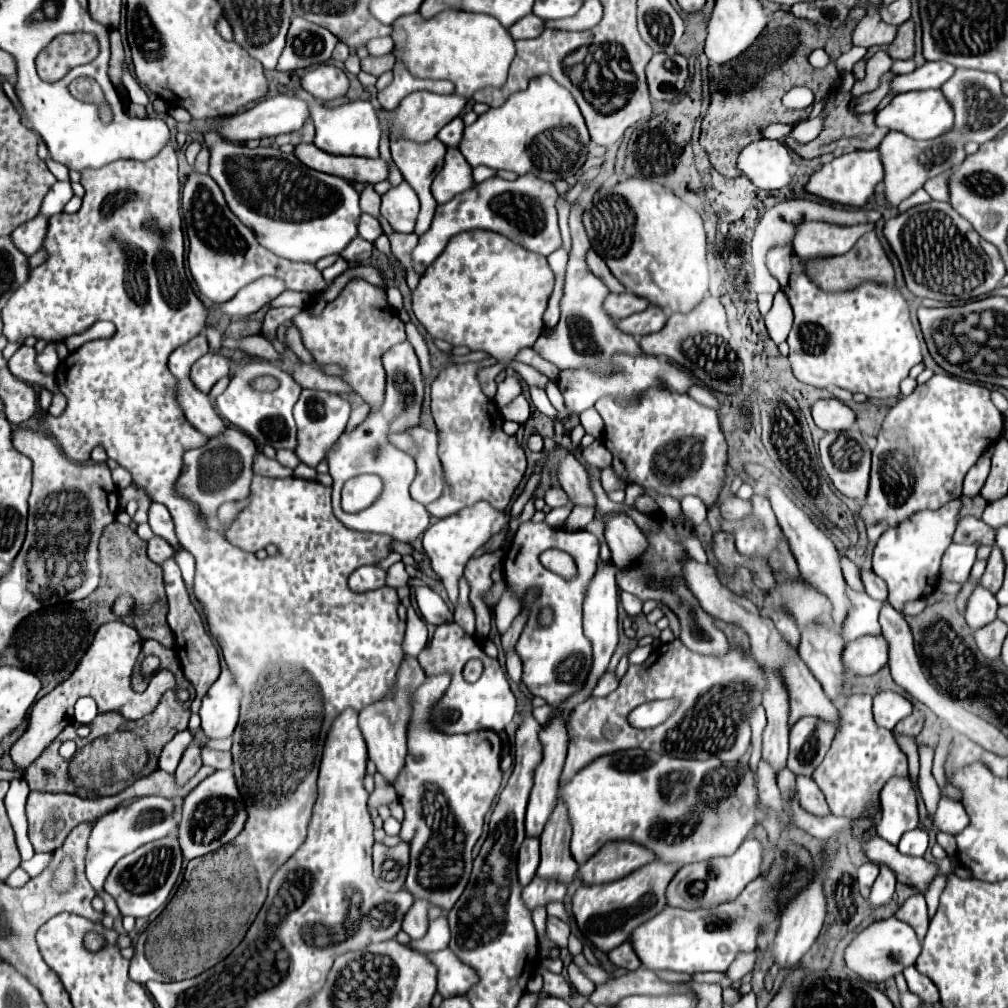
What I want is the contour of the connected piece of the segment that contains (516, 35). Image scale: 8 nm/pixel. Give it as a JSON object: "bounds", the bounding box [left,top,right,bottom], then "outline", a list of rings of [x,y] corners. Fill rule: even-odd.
{"bounds":[508,14,544,40],"outline":[[[528,14],[526,18],[520,18],[514,26],[508,28],[510,36],[514,40],[522,40],[522,38],[536,38],[540,36],[544,30],[544,20],[534,16],[534,14]]]}

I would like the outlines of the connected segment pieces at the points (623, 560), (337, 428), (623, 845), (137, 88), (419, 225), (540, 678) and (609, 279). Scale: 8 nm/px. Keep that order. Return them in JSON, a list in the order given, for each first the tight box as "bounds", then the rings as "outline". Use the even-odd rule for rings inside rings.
[{"bounds":[604,514,646,570],"outline":[[[626,514],[614,516],[606,524],[604,536],[612,550],[612,562],[618,570],[622,570],[622,566],[630,566],[630,562],[634,562],[634,558],[646,550],[646,536]]]},{"bounds":[294,390,350,468],"outline":[[[302,390],[298,402],[294,406],[294,420],[297,426],[296,456],[310,468],[326,456],[326,450],[340,438],[350,418],[350,402],[340,398],[338,394],[328,394],[320,390]]]},{"bounds":[578,842,656,886],"outline":[[[608,842],[578,868],[578,878],[586,886],[606,884],[638,870],[652,860],[656,860],[656,856],[644,846],[634,842]]]},{"bounds":[122,60,149,106],"outline":[[[124,60],[124,72],[122,75],[122,84],[128,92],[128,98],[132,103],[146,106],[149,103],[149,97],[146,91],[139,85],[136,79],[132,77],[127,62]]]},{"bounds":[414,194,436,236],"outline":[[[418,194],[418,198],[420,198],[420,214],[418,214],[414,234],[420,236],[430,228],[430,222],[432,222],[432,216],[434,216],[434,210],[436,210],[436,200],[434,200],[432,194]]]},{"bounds":[504,522,600,706],"outline":[[[524,522],[520,524],[512,546],[508,548],[508,554],[504,556],[504,578],[506,584],[514,586],[514,592],[518,594],[518,600],[522,602],[522,608],[528,610],[528,622],[520,634],[520,640],[516,644],[516,654],[520,656],[524,664],[522,682],[530,690],[532,696],[544,698],[550,706],[558,704],[572,692],[576,692],[582,682],[586,680],[592,664],[592,646],[583,632],[583,602],[586,596],[586,586],[590,584],[590,578],[594,578],[598,568],[598,550],[600,542],[594,534],[588,530],[580,532],[566,532],[562,528],[550,528],[546,522]],[[548,548],[560,548],[568,552],[576,566],[578,576],[570,582],[564,578],[552,574],[546,570],[538,556]],[[538,590],[538,596],[526,604],[526,592]],[[544,606],[554,606],[554,622],[548,628],[538,628],[538,612]]]},{"bounds":[586,248,624,294],"outline":[[[590,248],[588,250],[588,254],[586,254],[586,264],[588,264],[588,268],[590,268],[590,272],[594,274],[594,276],[598,276],[606,286],[608,286],[608,290],[610,292],[616,292],[616,294],[620,294],[620,292],[624,292],[624,286],[612,276],[612,272],[608,270],[608,266],[604,264],[604,260]]]}]

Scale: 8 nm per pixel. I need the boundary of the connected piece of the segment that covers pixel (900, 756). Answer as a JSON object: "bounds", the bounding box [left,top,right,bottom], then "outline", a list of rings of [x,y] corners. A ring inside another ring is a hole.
{"bounds":[812,694,908,818],"outline":[[[852,694],[846,704],[838,710],[840,730],[824,758],[824,762],[814,770],[812,780],[820,786],[826,802],[834,816],[858,818],[864,806],[878,796],[882,786],[892,776],[908,774],[906,754],[900,750],[890,730],[882,730],[872,718],[872,696]]]}

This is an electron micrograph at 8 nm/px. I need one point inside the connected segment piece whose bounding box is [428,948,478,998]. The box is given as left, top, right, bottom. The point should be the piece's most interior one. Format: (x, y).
(454, 977)

